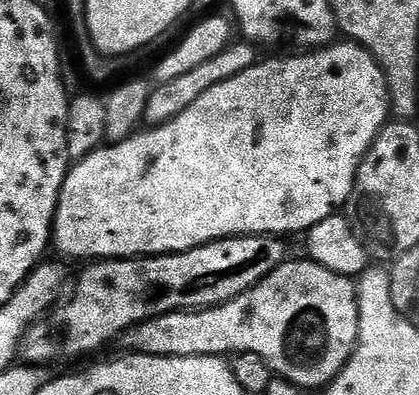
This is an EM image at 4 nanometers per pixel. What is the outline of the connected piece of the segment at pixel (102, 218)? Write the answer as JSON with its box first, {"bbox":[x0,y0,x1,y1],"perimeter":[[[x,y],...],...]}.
{"bbox":[52,40,391,260],"perimeter":[[[338,40],[329,46],[314,48],[309,52],[291,54],[294,54],[291,58],[274,58],[271,62],[259,60],[252,68],[240,72],[240,76],[232,76],[232,80],[224,80],[224,84],[208,88],[208,92],[200,95],[171,122],[135,132],[123,142],[110,142],[94,150],[87,158],[77,159],[71,165],[58,197],[52,227],[53,249],[58,249],[66,258],[86,258],[85,260],[179,254],[221,238],[235,238],[241,234],[301,235],[320,224],[320,220],[339,213],[350,201],[350,193],[362,157],[369,152],[370,145],[388,121],[388,115],[391,113],[390,89],[386,87],[386,77],[378,62],[356,42]]]}

